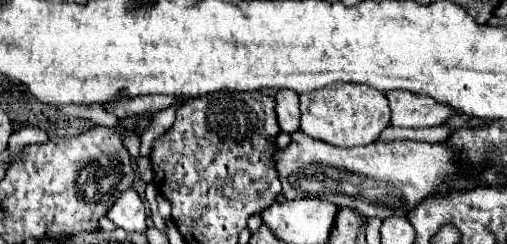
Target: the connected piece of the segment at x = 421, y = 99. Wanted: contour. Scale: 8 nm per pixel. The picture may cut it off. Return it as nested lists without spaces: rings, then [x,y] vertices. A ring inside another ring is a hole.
[[[390,91],[388,101],[394,127],[438,127],[444,125],[450,117],[458,115],[458,111],[452,107],[434,103],[434,99],[428,99],[426,95],[414,95],[408,91]]]

